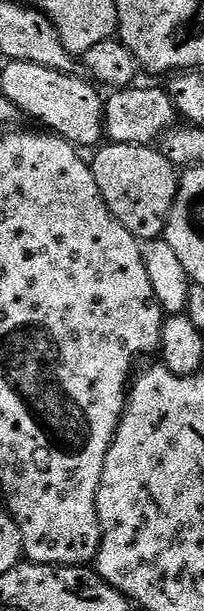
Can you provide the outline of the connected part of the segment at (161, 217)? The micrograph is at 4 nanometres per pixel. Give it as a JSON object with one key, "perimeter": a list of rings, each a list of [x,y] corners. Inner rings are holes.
{"perimeter":[[[111,142],[100,145],[94,154],[95,159],[92,157],[89,165],[109,212],[113,212],[115,219],[129,228],[129,232],[140,243],[146,244],[154,238],[164,237],[167,217],[171,215],[179,191],[180,175],[162,149],[154,145],[130,146]]]}

